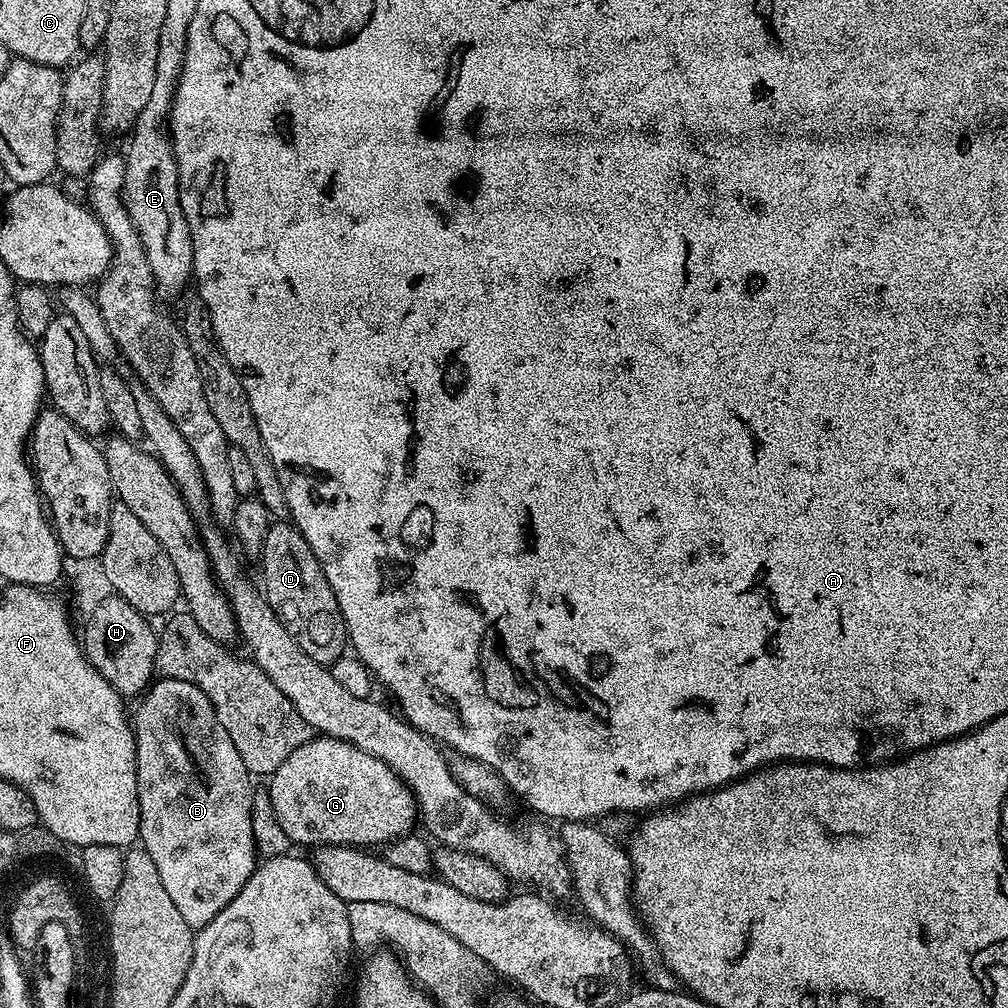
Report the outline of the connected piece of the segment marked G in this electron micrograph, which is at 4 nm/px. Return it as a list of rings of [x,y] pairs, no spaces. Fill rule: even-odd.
[[[317,735],[309,738],[305,744],[299,744],[290,758],[278,766],[266,784],[274,813],[291,843],[312,844],[311,846],[331,846],[347,844],[349,846],[387,846],[400,837],[409,835],[418,824],[416,797],[408,785],[393,768],[382,762],[374,754],[366,754],[358,746],[344,740],[335,740],[333,736]]]

